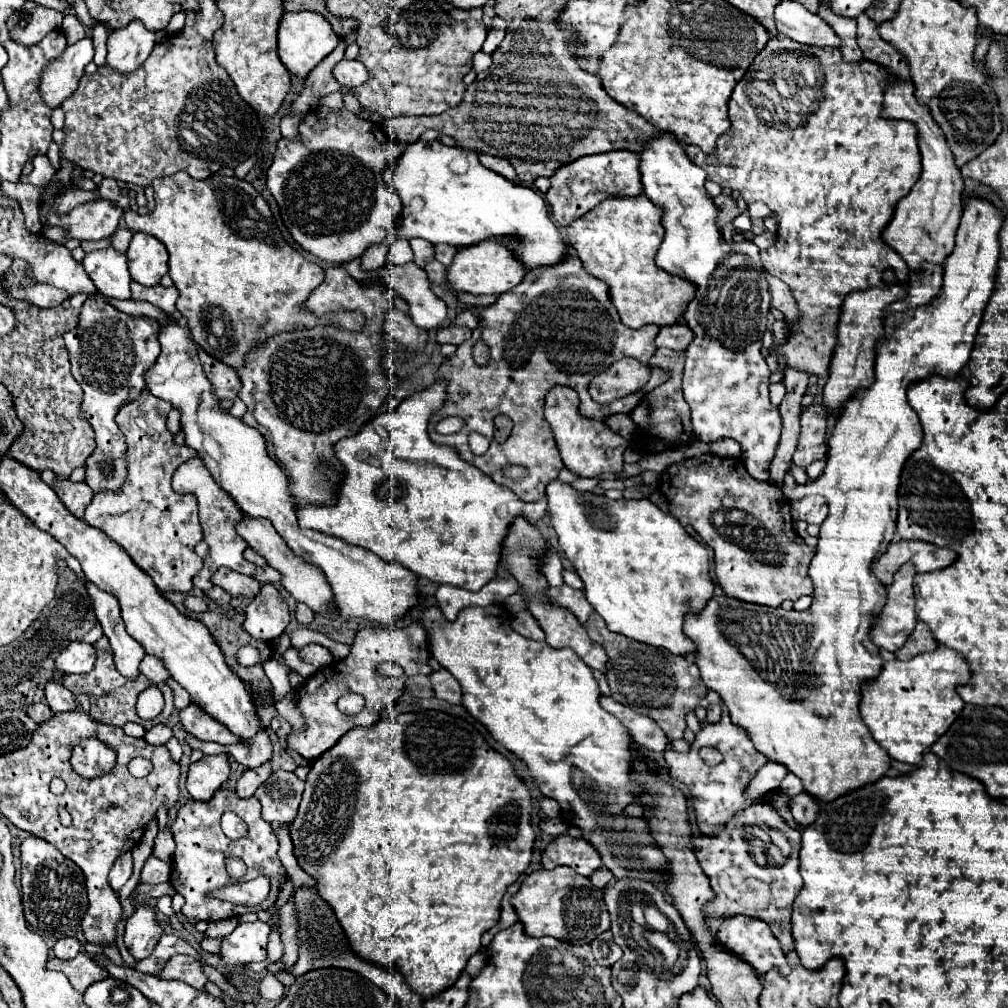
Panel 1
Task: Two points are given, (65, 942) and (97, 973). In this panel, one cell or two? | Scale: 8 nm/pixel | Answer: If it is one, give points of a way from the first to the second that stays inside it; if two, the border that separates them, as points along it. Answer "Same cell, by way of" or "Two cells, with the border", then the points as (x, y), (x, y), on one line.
Two cells, with the border (55, 956), (61, 960), (72, 960), (83, 948)

